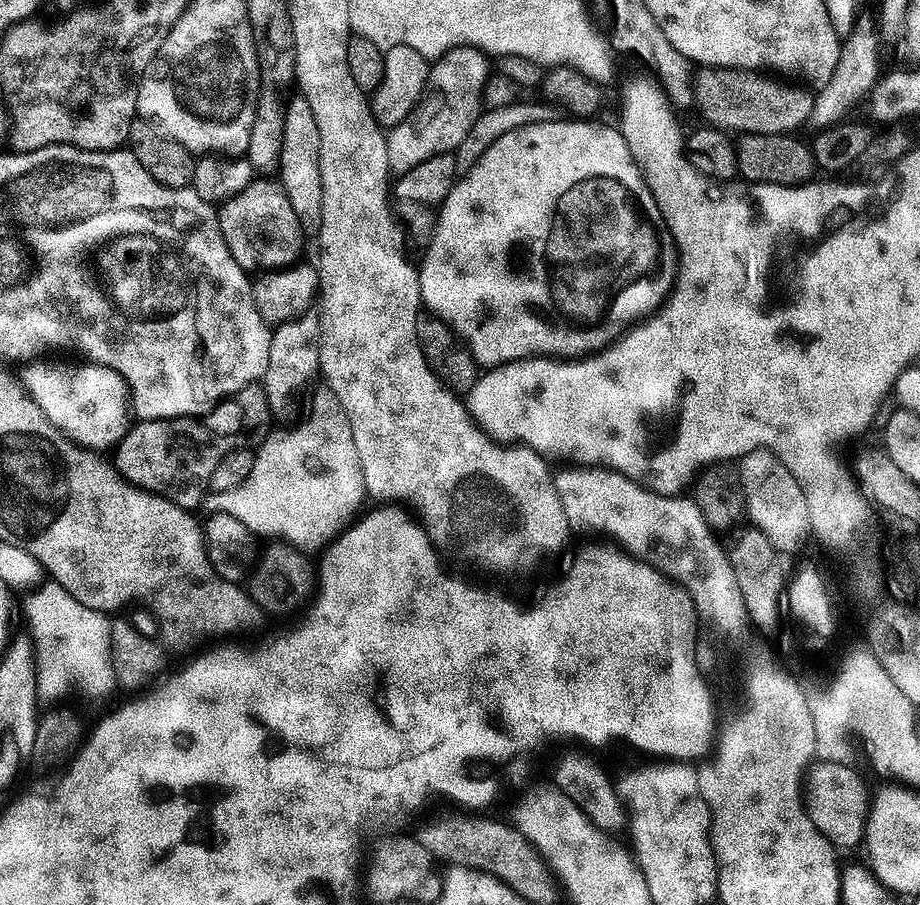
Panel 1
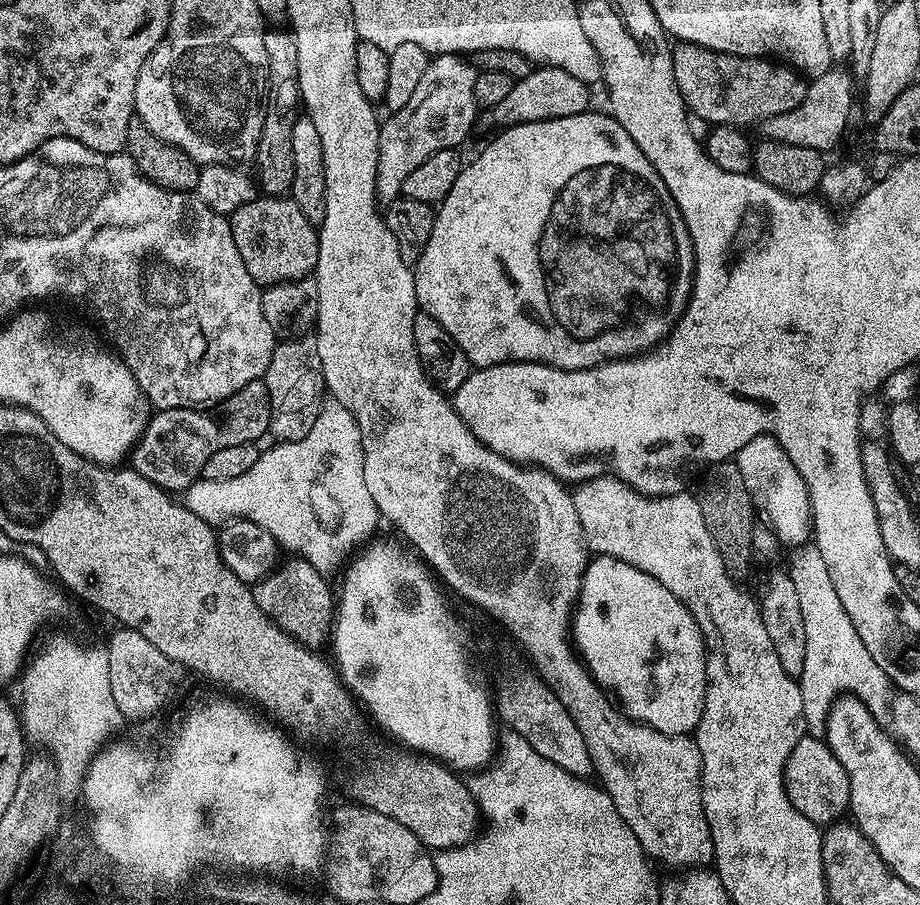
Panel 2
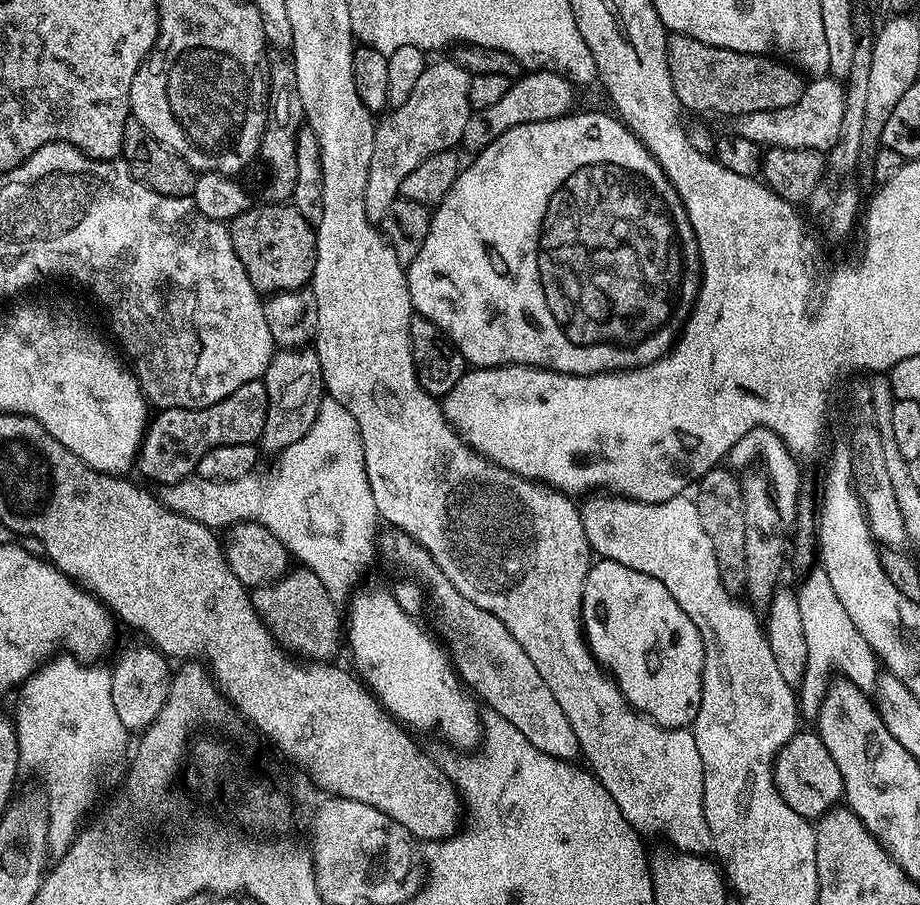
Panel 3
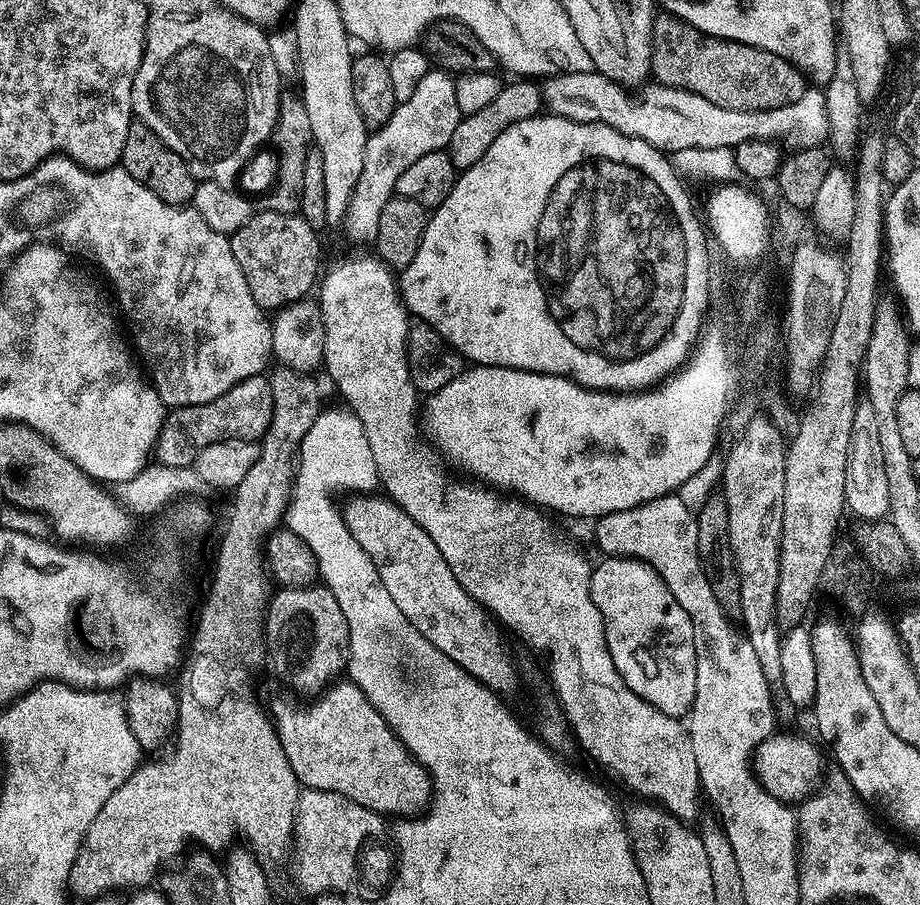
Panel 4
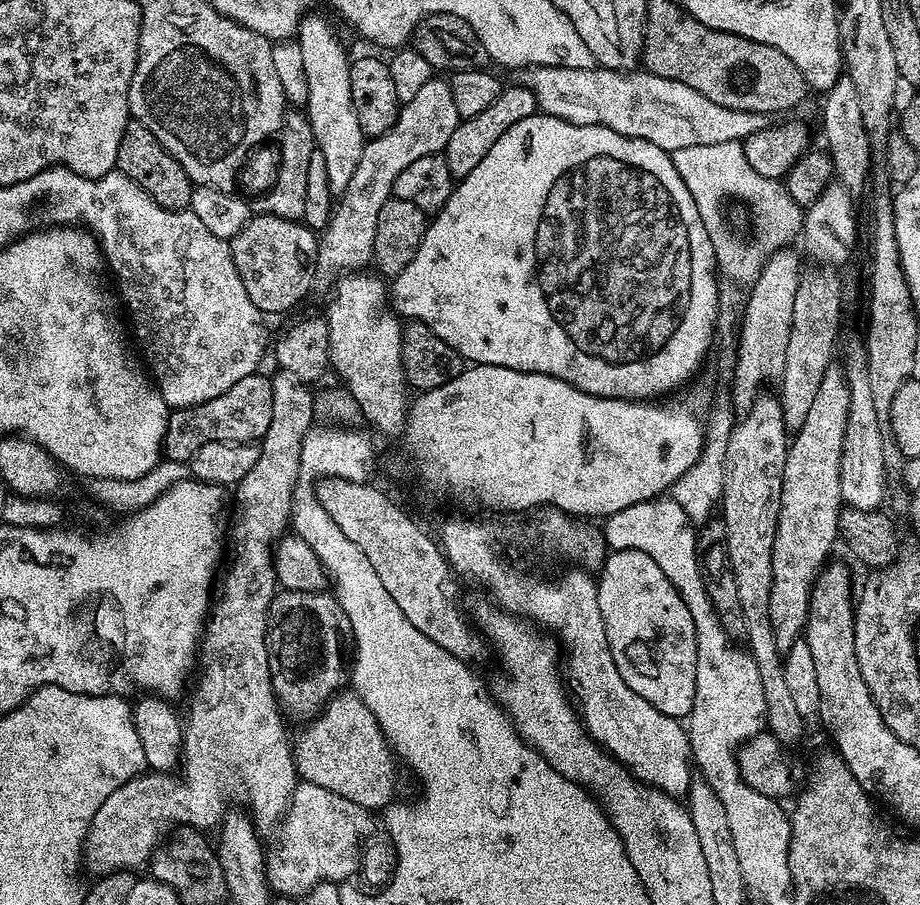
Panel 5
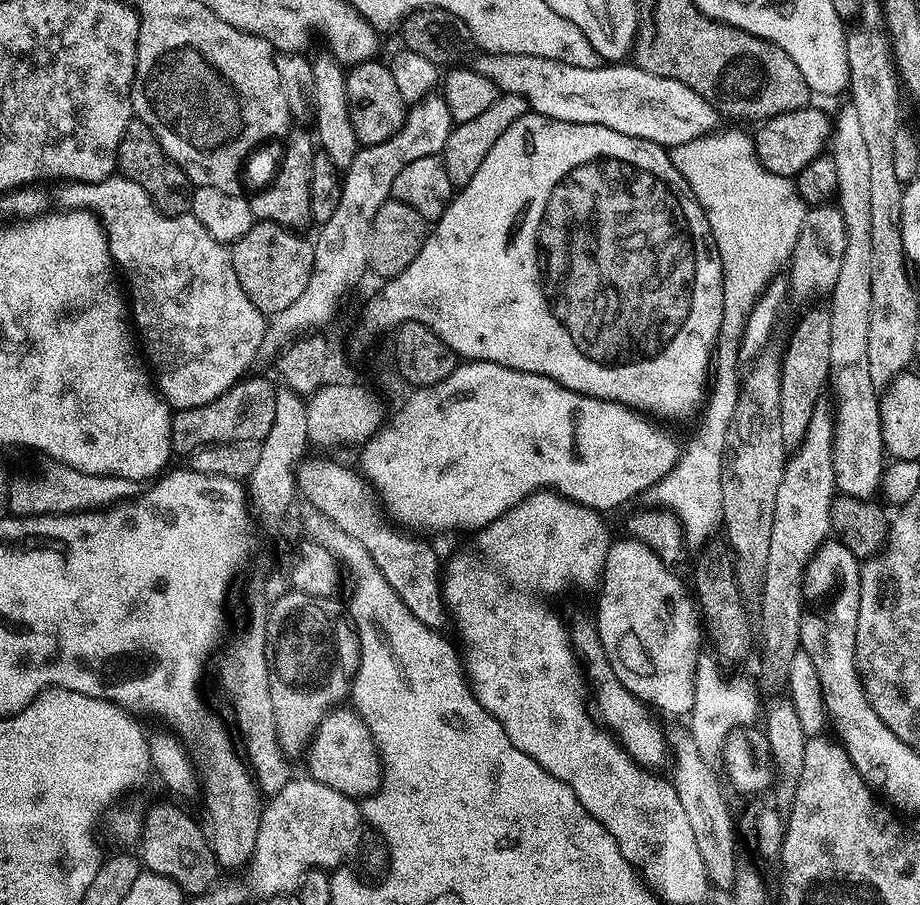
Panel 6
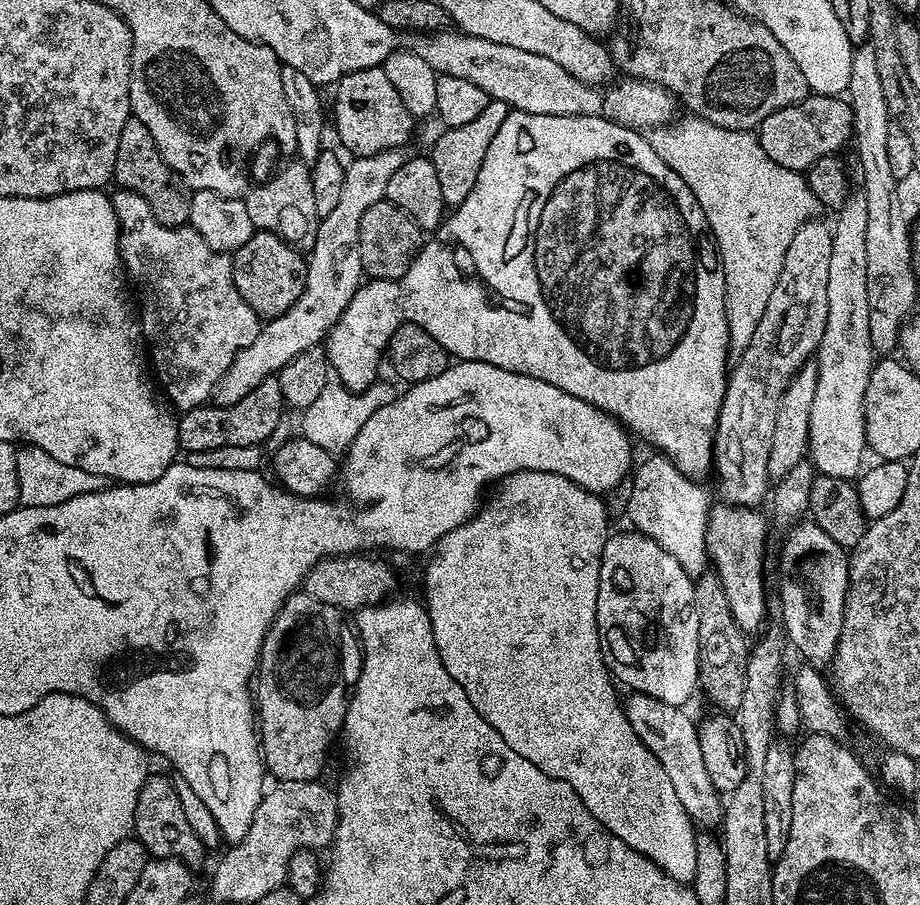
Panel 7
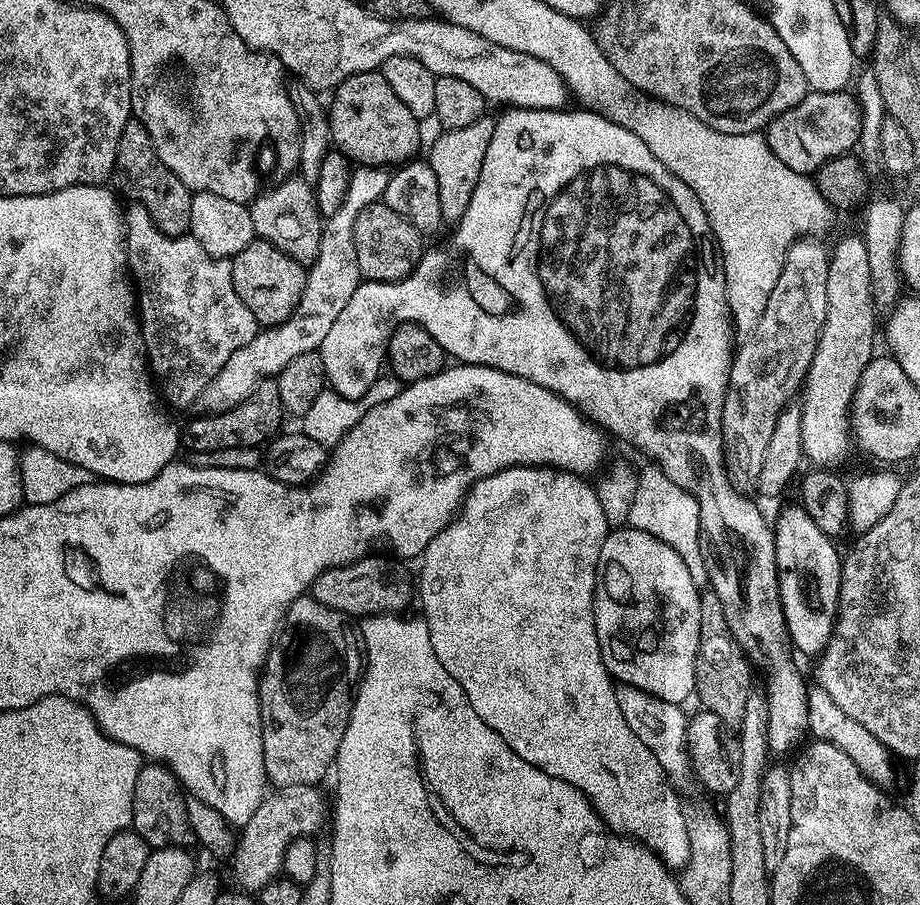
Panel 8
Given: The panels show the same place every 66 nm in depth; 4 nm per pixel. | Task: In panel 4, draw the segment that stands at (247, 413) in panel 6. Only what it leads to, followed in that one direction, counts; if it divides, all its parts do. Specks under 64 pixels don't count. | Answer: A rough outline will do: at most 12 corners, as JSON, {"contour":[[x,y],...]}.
{"contour":[[264,374],[173,408],[155,463],[190,468],[214,442],[259,442],[273,414]]}

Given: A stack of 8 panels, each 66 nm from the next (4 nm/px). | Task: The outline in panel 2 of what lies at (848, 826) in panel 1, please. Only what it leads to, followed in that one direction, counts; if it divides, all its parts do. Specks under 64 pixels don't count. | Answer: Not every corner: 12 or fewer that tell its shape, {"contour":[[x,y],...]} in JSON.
{"contour":[[801,735],[784,767],[794,810],[843,821],[850,778],[821,738]]}

